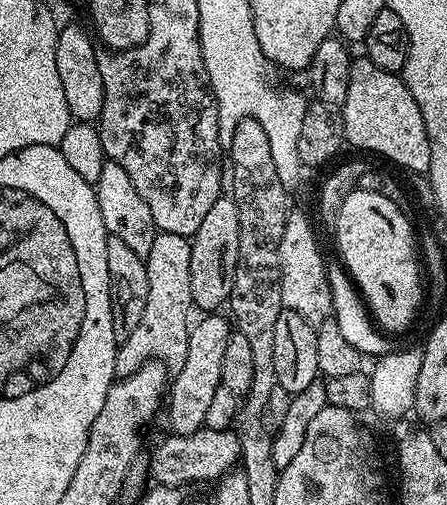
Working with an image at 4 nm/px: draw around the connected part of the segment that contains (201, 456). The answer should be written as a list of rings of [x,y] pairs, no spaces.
[[[207,428],[193,434],[169,433],[156,446],[150,462],[150,474],[161,486],[185,488],[191,482],[202,482],[213,478],[219,480],[240,462],[240,440],[235,429],[209,430]]]

